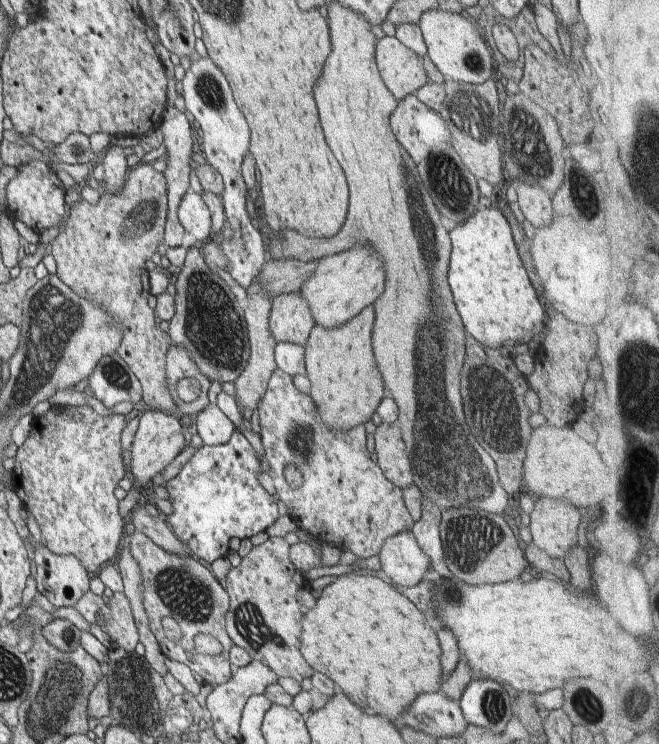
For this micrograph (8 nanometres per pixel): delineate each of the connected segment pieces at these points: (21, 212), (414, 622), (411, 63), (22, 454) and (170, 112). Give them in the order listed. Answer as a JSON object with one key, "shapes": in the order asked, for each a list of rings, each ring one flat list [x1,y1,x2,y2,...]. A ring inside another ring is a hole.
{"shapes":[[[32,159,26,164,21,164,17,168,16,176,8,182,6,188,7,211,13,219,18,219,26,226,32,228,36,233,41,234,46,229,57,227,65,216,66,198,65,188,62,181,58,179,56,172,50,167,49,163,45,163,40,159]],[[340,575,328,584,314,608,302,615,300,652,315,671,325,674,355,704,370,716,386,717,396,723,408,706,420,696,440,690,445,681,440,662,437,632,404,594,400,594,383,576]],[[384,36,376,42,376,62,384,84,397,101,430,82,422,58,398,38]],[[77,406,72,416,66,410,50,410,35,419,34,426,22,446,18,447,16,456,10,462,14,483,14,491,30,512,42,536,42,543,50,552,58,555,74,555,90,576,98,575,100,566,112,560,121,546,124,521,118,513,118,499,114,490,118,482,126,476,120,434,129,417,114,413,112,416,100,416,90,406]],[[168,107,162,116,163,120,159,129,163,134,163,144,166,146,166,169,163,172,166,179,167,218,165,220,165,232,163,242,169,247,180,247,184,238,185,228,178,218,178,207,184,194,190,188,190,171,193,167,192,154,196,152,195,132,192,132,190,123,184,113,175,107]]]}

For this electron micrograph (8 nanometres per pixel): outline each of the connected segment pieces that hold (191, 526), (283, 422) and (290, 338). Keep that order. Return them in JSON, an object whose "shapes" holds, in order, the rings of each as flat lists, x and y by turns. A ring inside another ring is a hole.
{"shapes":[[[237,428,228,442,203,445,196,450,180,473,167,481,172,512,163,517,195,558,204,562,225,558,231,538,251,538,278,520,278,500,260,484,260,474,261,459,252,448,249,435]],[[276,369,268,381,266,392,258,404,260,416,260,438,264,444,263,455,270,466,270,478,274,483,280,502,287,508,287,514,298,527,316,536,322,543,343,544,343,550,351,550,357,556,369,558,380,554,382,544,391,536,411,530,415,521,406,504,403,490,390,482,379,464,370,457,366,446,366,428,360,424,348,431,332,430,320,418,320,412,311,396,303,394,292,383,292,377],[296,466,302,474,300,488,292,488,284,478,284,468]],[[286,292,273,297,270,311,270,332,277,342,305,345,316,326,308,300,297,292]]]}

